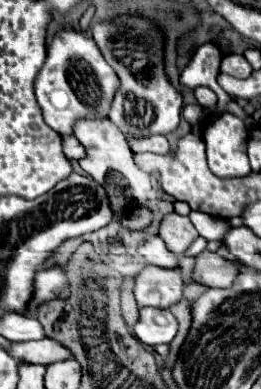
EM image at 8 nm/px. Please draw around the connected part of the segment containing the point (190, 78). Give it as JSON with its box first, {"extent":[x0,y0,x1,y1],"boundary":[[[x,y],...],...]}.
{"extent":[181,42,233,110],"boundary":[[[207,42],[195,52],[195,56],[197,58],[181,74],[181,86],[185,86],[185,88],[209,86],[219,98],[219,108],[227,110],[227,104],[233,98],[217,84],[217,74],[219,74],[219,64],[221,64],[221,50],[215,44]]]}

